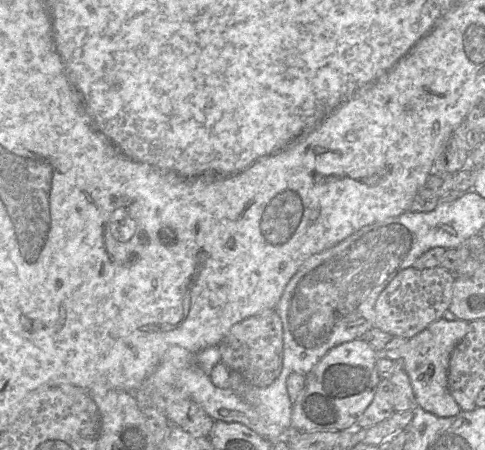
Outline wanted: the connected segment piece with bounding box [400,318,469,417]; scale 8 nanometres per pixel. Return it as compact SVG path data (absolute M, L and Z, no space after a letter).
M459 319L436 320L407 341L404 356L400 362L401 368L409 377L418 406L437 417L452 417L461 411L449 391L448 369L451 354L466 335L468 323Z

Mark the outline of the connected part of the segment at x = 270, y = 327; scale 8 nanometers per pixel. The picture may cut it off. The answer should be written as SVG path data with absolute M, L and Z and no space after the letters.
M275 309L265 310L234 324L218 344L221 361L249 384L264 388L274 382L283 368L283 325Z

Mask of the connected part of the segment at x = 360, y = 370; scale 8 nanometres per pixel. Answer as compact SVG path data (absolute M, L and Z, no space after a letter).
M355 339L332 348L305 376L305 386L297 399L293 402L292 415L291 415L291 428L301 432L348 432L357 428L357 422L363 412L372 402L377 390L377 386L381 380L376 370L376 361L379 353L376 352L371 346L362 339Z

